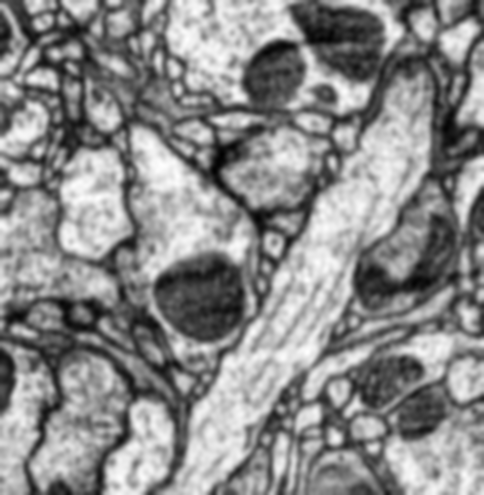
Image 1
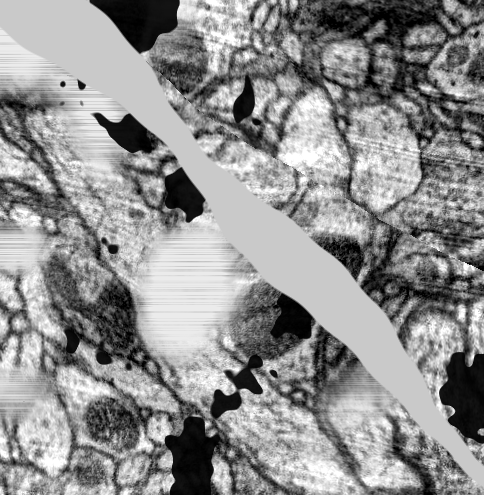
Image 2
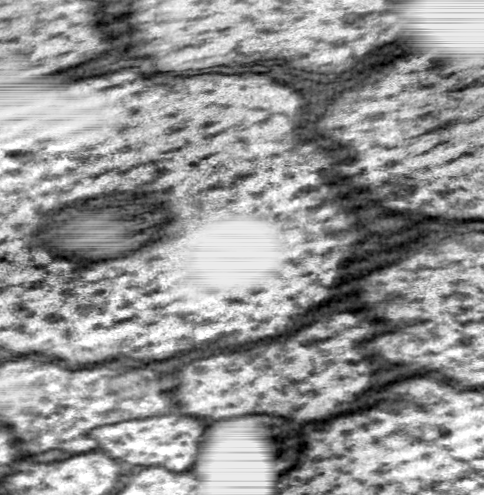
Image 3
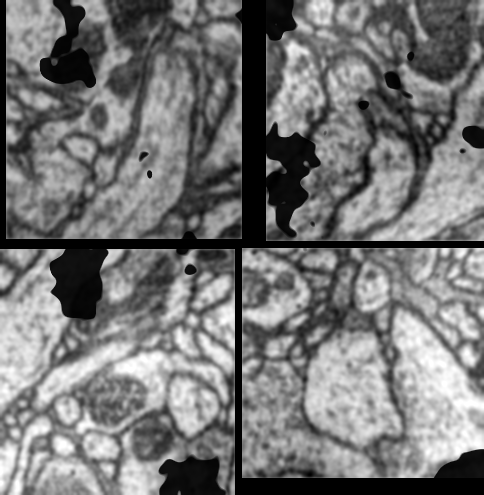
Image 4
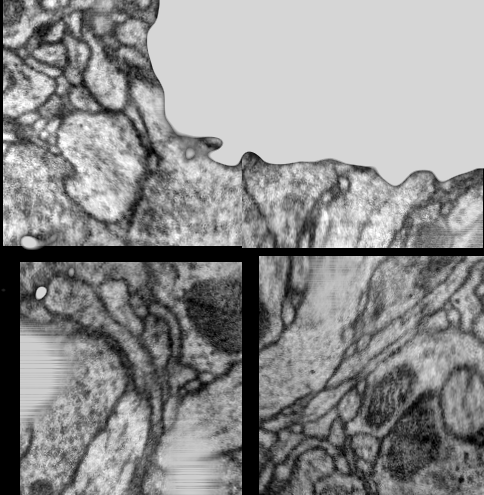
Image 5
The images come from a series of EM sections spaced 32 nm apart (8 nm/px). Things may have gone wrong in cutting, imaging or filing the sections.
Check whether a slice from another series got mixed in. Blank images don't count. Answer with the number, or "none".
3

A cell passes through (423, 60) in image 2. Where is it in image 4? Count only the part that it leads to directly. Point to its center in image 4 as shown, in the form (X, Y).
(321, 281)

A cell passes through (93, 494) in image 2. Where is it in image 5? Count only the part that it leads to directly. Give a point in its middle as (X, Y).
(434, 494)

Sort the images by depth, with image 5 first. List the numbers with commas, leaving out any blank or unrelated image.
5, 1, 4, 2

